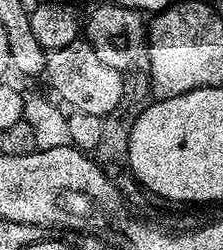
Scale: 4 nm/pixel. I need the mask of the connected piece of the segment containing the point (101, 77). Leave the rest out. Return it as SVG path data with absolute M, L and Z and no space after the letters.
M75 41L63 48L56 48L46 56L44 79L50 82L51 89L59 95L57 98L74 111L104 116L112 113L112 109L121 107L123 76L123 72L112 69L112 65L104 65L104 61L96 57L85 41Z

